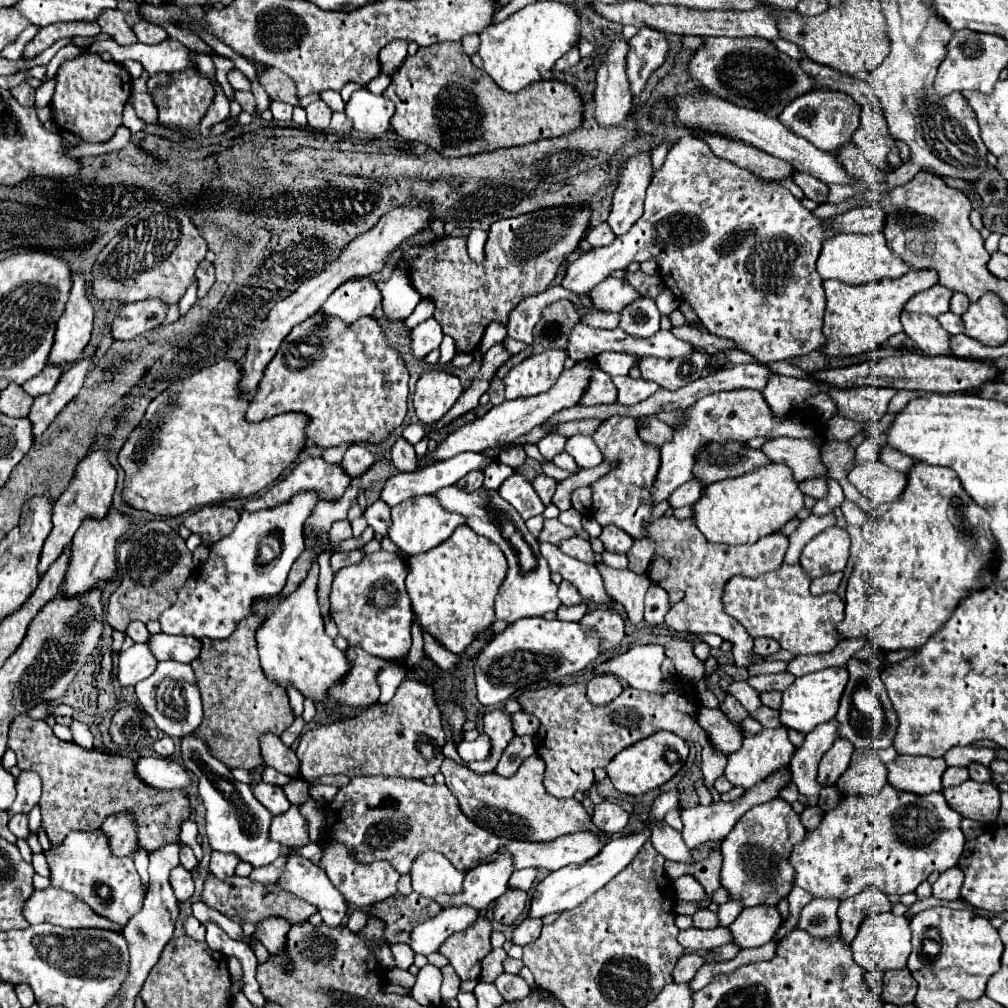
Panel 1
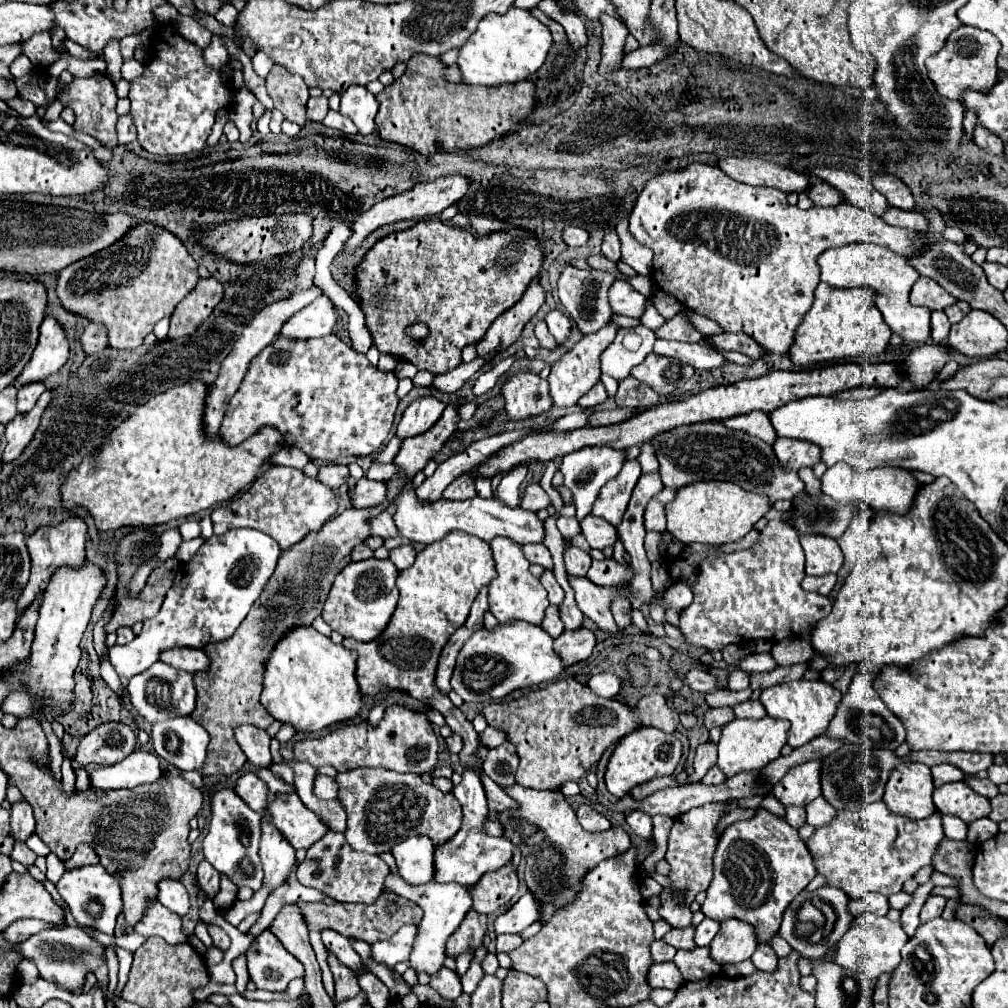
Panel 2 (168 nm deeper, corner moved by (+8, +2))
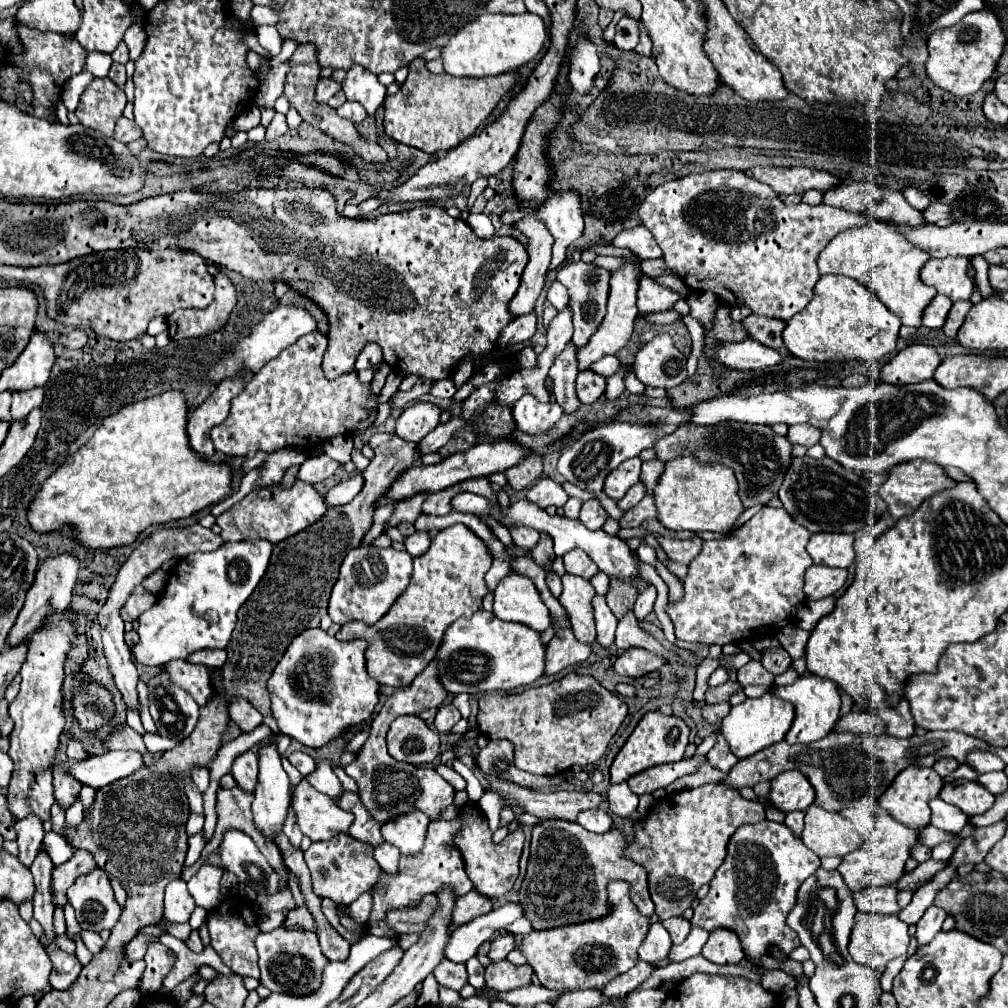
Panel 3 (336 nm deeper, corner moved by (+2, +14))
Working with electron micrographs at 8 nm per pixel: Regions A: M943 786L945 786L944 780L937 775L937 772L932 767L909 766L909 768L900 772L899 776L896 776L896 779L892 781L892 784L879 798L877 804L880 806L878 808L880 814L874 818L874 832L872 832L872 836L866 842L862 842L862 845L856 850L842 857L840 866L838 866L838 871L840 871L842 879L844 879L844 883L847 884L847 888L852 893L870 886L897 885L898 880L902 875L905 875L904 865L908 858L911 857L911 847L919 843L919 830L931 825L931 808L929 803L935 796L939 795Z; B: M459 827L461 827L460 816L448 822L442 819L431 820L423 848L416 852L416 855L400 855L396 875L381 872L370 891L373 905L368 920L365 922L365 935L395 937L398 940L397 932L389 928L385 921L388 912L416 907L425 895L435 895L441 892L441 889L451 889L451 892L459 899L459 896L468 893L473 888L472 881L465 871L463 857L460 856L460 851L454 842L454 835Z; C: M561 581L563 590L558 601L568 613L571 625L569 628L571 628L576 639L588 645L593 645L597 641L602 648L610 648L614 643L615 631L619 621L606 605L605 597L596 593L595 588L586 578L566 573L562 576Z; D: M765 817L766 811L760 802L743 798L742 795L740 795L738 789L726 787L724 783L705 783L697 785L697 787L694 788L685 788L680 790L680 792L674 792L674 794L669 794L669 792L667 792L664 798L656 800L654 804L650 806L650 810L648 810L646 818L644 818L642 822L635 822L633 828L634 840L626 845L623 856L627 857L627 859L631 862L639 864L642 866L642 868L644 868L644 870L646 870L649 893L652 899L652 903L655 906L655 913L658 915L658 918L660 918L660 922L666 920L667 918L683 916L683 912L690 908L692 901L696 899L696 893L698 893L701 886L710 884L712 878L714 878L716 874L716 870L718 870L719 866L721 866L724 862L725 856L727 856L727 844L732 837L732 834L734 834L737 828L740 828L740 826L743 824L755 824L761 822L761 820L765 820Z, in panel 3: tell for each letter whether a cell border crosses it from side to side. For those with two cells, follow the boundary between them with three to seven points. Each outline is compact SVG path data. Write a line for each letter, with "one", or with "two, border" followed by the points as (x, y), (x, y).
A: two, border (880, 808), (903, 825), (915, 828), (918, 831)
B: one
C: two, border (597, 593), (591, 600), (596, 640)
D: one

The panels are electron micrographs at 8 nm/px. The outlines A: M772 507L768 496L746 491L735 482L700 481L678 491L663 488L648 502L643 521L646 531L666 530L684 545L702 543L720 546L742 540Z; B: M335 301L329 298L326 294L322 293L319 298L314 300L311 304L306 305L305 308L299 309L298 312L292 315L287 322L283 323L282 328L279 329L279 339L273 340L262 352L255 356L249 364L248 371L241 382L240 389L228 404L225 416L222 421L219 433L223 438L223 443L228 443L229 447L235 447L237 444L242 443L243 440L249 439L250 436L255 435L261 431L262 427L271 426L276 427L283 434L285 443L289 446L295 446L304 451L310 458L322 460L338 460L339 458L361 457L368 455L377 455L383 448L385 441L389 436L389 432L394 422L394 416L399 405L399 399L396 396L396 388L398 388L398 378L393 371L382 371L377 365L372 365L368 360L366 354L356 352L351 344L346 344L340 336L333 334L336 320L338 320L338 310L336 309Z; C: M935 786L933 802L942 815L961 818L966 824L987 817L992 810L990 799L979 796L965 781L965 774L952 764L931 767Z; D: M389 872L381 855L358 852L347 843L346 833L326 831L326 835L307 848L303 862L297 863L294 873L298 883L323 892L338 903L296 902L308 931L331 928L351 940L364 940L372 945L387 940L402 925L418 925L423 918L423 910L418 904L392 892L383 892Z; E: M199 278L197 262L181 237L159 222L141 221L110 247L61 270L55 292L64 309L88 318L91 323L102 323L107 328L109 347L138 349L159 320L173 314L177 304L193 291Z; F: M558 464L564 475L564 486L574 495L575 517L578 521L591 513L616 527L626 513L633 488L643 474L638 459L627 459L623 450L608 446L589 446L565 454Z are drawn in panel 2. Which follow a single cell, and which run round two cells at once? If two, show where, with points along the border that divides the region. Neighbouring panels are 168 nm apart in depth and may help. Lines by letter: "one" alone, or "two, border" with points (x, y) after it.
A: two, border (677, 491), (673, 499), (664, 508), (666, 518), (665, 529)
B: two, border (332, 333), (309, 338), (280, 338)
C: two, border (964, 781), (942, 783), (935, 787)
D: two, border (383, 893), (371, 903), (338, 903)
E: one
F: two, border (626, 458), (621, 464), (620, 471), (600, 489), (597, 498), (592, 504), (591, 512)

